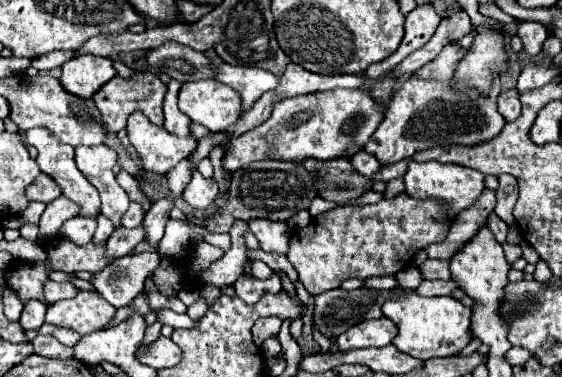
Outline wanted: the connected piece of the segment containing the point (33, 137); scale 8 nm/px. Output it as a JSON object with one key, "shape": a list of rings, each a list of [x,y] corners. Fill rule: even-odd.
{"shape":[[[33,127],[33,129],[25,131],[25,141],[39,151],[39,169],[43,173],[51,175],[59,183],[59,187],[63,189],[63,197],[79,203],[83,217],[95,217],[95,215],[99,215],[99,211],[101,211],[101,199],[97,197],[97,189],[93,189],[93,185],[85,179],[85,175],[79,173],[79,169],[77,169],[77,165],[73,161],[75,149],[71,145],[59,141],[57,137],[53,137],[53,133],[49,129],[43,129],[43,127]]]}

